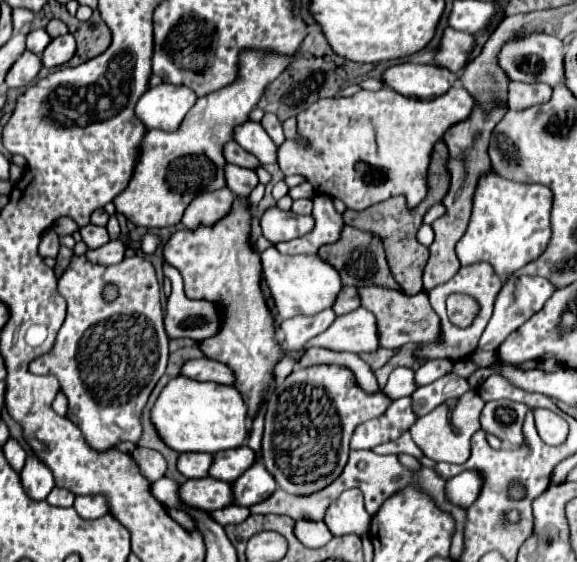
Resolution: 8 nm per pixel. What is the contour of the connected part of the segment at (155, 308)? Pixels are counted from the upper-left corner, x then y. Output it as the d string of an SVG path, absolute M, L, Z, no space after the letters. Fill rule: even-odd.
M85 255L73 257L69 269L59 279L57 291L67 301L67 319L57 335L53 351L29 365L31 373L53 373L59 379L61 391L69 399L67 419L81 429L91 449L101 453L107 449L117 449L117 445L123 441L137 443L141 437L141 411L153 387L165 373L169 357L169 337L163 329L163 309L159 303L159 281L151 261L133 255L117 265L103 267L89 263ZM107 285L117 289L117 297L113 301L107 301L103 295Z

